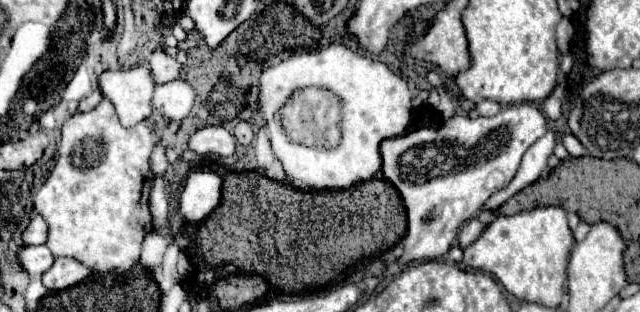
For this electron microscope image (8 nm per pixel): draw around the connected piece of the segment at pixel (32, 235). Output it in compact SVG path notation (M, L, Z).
M35 214L33 220L31 220L31 224L27 226L27 230L23 232L21 240L23 240L23 244L45 244L47 230L49 228L47 228L45 218L41 214Z

